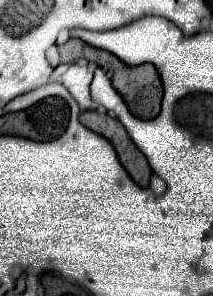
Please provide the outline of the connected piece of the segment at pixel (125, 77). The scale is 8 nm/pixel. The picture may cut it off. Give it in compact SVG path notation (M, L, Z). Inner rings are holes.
M70 38L67 44L53 45L47 48L46 58L51 64L53 57L63 58L63 62L70 64L75 63L76 60L87 58L89 62L95 62L99 66L103 66L103 70L111 72L111 80L113 80L113 88L123 96L125 104L129 106L131 114L137 116L137 118L143 118L143 120L149 120L149 118L155 118L161 110L161 96L163 96L163 88L161 88L161 76L157 72L157 68L153 64L141 64L141 66L127 66L125 62L121 62L117 56L111 58L109 52L103 52L103 50L97 50L85 42L81 42L80 39Z

